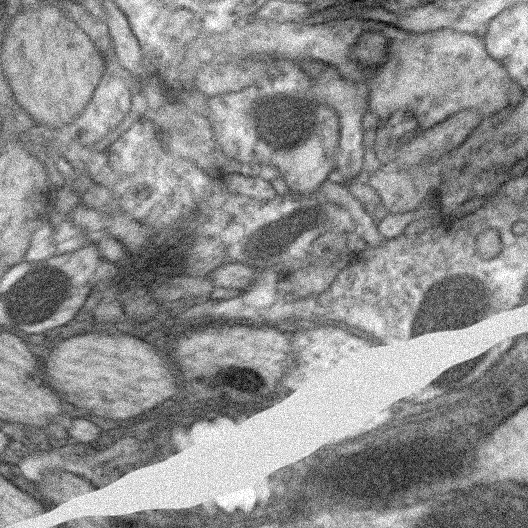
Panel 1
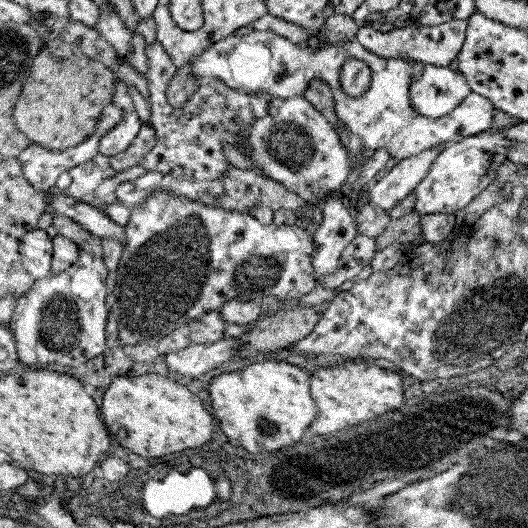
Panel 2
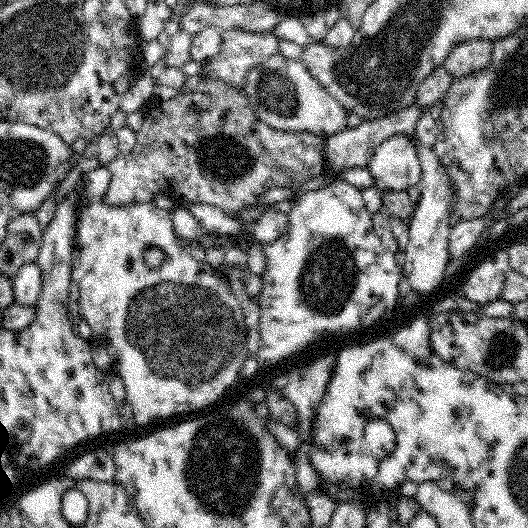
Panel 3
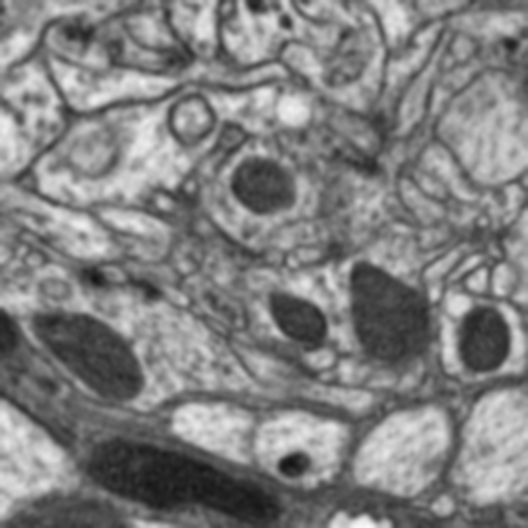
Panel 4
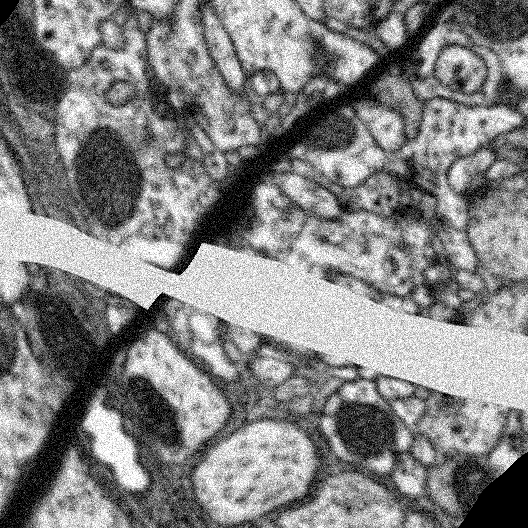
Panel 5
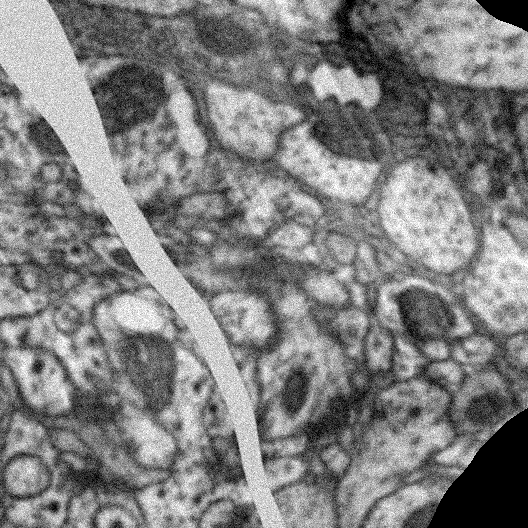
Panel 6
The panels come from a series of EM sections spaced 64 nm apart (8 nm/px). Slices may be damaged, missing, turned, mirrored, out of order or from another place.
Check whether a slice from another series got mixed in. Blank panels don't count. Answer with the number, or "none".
3

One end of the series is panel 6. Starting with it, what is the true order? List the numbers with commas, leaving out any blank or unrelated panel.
6, 5, 1, 4, 2

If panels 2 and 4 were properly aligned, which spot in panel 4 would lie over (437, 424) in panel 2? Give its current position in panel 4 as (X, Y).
(137, 464)

